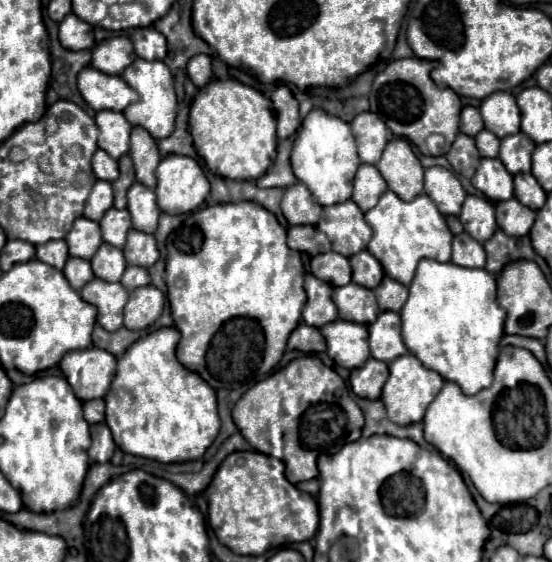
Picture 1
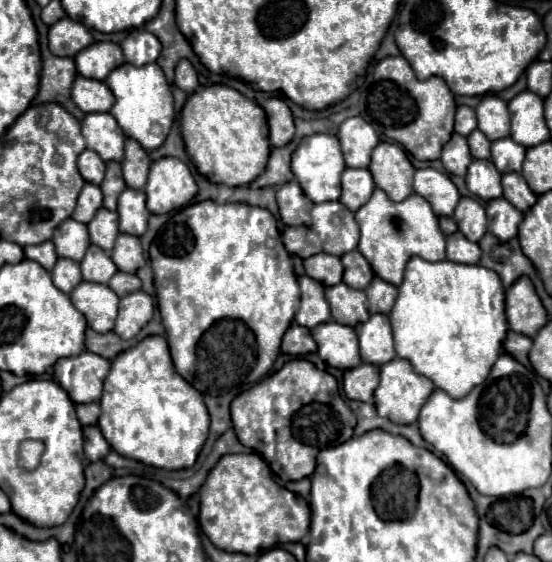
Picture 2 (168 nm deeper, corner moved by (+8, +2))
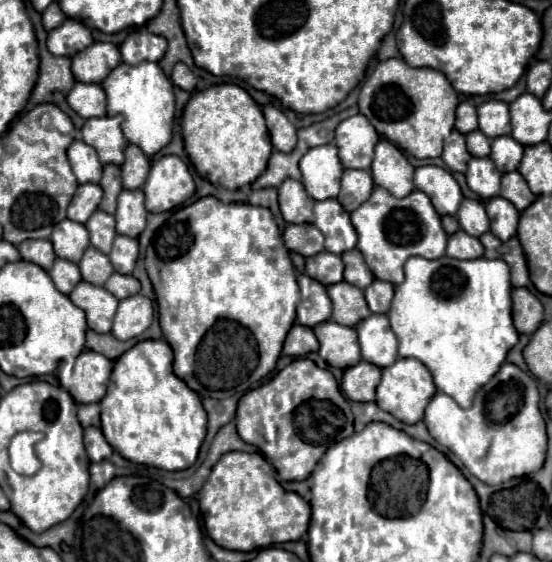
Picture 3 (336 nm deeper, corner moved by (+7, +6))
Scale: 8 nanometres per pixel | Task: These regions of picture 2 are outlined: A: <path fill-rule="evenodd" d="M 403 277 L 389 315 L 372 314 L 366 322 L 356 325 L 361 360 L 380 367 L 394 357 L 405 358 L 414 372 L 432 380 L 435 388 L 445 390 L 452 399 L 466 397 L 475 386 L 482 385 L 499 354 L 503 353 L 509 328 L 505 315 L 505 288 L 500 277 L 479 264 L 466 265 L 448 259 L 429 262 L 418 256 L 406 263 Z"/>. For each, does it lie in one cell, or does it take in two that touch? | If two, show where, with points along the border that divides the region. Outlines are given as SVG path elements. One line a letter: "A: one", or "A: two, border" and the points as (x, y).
A: two, border (389, 315), (392, 341), (397, 356)

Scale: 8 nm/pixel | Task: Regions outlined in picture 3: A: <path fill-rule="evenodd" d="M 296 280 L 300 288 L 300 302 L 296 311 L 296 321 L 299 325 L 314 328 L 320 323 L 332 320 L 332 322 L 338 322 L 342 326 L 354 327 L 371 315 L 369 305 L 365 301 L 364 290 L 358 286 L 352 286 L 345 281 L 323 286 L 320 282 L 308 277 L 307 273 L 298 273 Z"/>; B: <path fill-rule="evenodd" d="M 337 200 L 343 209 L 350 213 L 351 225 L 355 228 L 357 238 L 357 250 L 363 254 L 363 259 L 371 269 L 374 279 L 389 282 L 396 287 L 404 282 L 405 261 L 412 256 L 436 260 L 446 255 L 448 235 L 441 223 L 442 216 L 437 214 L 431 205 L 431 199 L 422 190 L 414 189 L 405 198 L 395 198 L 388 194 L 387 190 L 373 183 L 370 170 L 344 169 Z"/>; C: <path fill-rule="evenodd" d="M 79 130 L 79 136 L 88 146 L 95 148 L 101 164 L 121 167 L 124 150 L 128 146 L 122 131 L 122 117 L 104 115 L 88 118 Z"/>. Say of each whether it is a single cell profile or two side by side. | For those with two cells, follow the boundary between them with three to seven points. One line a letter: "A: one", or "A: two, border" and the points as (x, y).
A: two, border (326, 286), (326, 294), (331, 302), (330, 319)
B: two, border (376, 185), (372, 189), (370, 196), (350, 213)
C: one

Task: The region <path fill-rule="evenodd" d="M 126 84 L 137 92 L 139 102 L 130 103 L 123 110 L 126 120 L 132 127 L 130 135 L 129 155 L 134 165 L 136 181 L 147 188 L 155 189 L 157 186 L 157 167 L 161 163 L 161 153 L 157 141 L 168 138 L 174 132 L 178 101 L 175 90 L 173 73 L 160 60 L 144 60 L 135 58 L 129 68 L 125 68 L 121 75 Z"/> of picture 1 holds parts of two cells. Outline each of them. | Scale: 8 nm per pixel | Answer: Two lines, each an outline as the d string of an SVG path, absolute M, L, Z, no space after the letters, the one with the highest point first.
M135 58L133 64L129 68L125 68L121 75L126 84L130 85L137 92L139 102L130 103L123 110L126 120L131 126L141 125L149 132L154 140L160 141L168 138L174 132L174 123L176 121L178 101L175 90L175 81L173 81L173 73L160 60L144 60L143 58Z
M141 125L132 127L129 155L134 165L136 181L147 188L157 186L157 167L161 163L161 153L157 140L150 136Z

